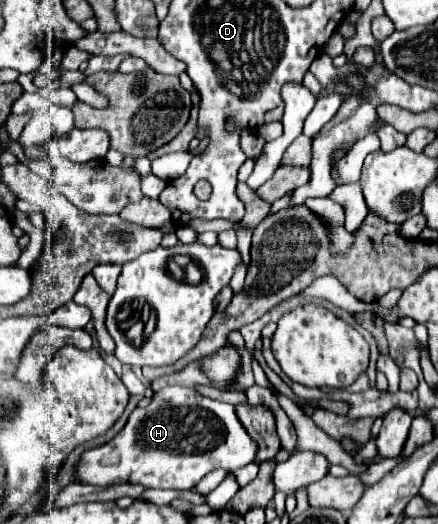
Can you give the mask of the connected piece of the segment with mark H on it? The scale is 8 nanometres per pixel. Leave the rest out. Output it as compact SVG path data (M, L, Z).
M162 388L154 392L152 402L144 410L134 410L126 422L126 426L106 444L100 448L86 450L80 460L76 462L74 478L78 484L90 484L90 486L112 486L112 484L142 484L144 488L172 488L172 490L192 490L210 470L224 468L224 470L236 470L254 460L258 446L254 446L254 440L246 434L244 426L238 422L234 406L210 400L206 396L200 396L200 392L192 388Z

